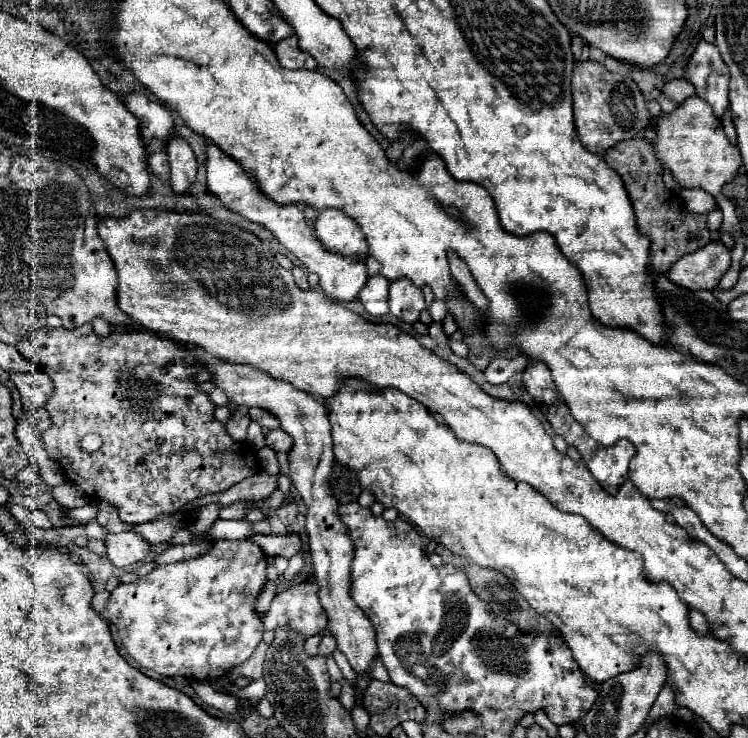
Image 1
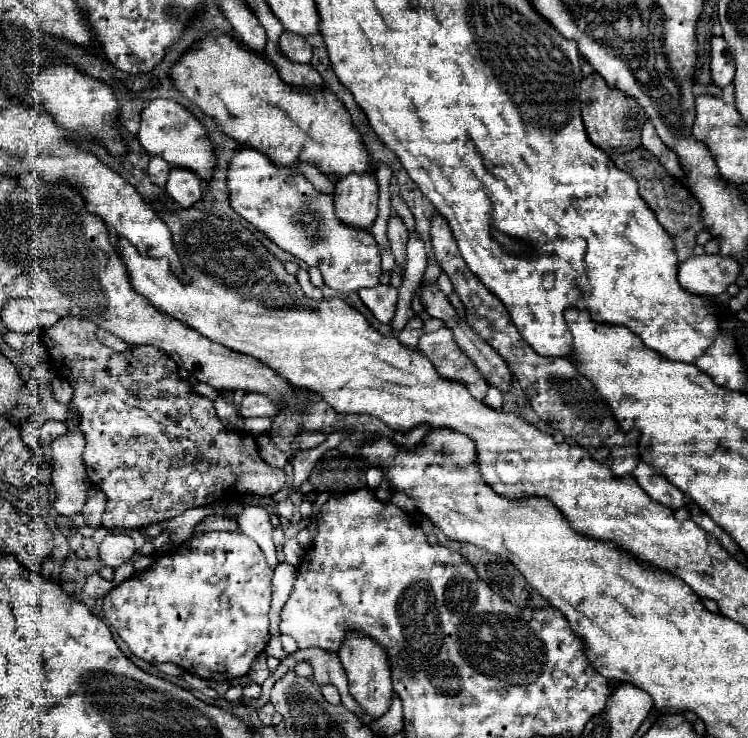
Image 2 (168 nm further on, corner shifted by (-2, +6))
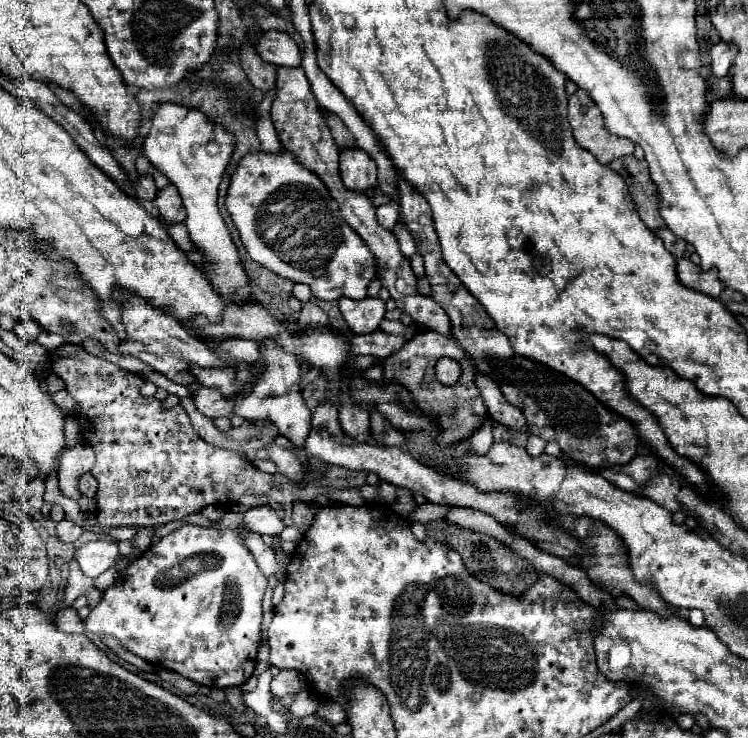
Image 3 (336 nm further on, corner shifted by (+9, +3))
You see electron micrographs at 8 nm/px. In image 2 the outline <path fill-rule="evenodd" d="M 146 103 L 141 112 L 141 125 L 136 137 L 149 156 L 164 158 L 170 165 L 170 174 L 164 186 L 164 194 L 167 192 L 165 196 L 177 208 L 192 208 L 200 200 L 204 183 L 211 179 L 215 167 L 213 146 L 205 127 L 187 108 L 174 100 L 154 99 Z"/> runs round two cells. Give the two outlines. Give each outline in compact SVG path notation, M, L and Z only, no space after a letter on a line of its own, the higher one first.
M154 99L146 103L141 112L141 125L136 135L143 149L149 156L164 158L170 167L188 168L202 181L208 182L215 167L215 158L205 127L187 108L174 100Z
M170 167L170 174L164 194L173 201L177 208L192 208L200 200L204 190L202 181L195 172L188 168Z

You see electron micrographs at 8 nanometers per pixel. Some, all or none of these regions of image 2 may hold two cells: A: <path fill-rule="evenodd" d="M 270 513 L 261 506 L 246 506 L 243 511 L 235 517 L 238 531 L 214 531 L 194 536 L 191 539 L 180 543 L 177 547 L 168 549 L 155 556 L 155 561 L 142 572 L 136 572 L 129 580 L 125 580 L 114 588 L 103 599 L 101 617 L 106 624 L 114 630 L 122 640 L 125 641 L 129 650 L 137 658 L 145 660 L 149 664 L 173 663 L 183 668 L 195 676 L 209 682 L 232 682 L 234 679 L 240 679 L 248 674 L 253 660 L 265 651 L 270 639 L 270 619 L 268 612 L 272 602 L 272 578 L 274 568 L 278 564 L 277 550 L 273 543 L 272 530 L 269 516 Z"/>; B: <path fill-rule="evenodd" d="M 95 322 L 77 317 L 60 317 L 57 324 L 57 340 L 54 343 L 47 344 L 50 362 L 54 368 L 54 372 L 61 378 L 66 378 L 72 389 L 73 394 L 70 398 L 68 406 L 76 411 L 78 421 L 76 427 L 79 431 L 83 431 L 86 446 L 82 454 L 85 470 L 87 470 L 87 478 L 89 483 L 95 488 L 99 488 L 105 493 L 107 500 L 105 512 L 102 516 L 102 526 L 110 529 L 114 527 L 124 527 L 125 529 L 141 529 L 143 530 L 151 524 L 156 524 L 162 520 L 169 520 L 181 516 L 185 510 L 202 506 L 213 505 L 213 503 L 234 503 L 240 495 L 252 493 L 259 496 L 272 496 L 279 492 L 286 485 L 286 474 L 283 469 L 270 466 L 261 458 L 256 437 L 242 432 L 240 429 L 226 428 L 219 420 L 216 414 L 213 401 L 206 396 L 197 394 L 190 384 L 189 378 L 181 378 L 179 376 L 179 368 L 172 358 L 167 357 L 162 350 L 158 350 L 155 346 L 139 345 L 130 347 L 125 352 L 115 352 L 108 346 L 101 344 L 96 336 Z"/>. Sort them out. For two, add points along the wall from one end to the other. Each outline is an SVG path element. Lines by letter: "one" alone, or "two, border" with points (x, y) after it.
A: two, border (238, 531), (250, 537), (257, 544), (264, 554), (266, 562), (273, 569)
B: one

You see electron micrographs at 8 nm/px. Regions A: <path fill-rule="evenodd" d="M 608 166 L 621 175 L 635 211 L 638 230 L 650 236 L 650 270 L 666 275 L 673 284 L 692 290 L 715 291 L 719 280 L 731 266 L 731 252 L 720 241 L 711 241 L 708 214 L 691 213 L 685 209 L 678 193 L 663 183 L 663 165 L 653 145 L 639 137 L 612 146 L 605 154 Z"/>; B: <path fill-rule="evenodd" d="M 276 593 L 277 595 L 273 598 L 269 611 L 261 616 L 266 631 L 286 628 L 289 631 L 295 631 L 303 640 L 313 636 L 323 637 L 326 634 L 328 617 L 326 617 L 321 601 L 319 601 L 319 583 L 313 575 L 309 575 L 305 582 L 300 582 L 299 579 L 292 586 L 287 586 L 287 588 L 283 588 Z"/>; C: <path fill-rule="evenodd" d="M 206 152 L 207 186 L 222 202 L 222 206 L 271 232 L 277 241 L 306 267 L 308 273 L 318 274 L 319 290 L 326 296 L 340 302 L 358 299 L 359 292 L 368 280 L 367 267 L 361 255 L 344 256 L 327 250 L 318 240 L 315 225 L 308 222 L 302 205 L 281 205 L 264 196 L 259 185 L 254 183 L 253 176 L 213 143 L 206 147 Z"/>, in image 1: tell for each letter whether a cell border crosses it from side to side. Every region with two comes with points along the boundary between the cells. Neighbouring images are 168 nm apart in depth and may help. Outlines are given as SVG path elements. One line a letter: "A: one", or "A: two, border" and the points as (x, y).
A: two, border (711, 242), (690, 254), (683, 255), (668, 270), (666, 275)
B: one
C: one

